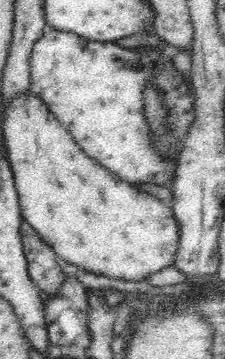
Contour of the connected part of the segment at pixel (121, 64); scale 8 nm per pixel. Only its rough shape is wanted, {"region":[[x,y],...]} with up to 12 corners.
{"region":[[45,27],[30,88],[120,179],[168,186],[153,84],[176,143],[195,120],[172,53]]}

